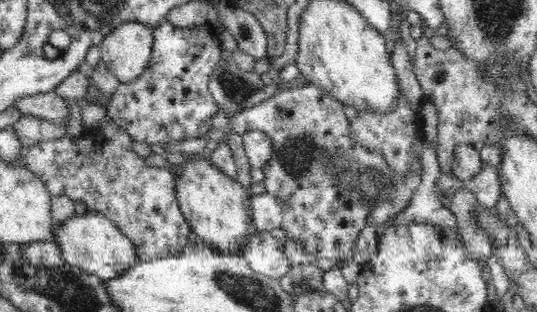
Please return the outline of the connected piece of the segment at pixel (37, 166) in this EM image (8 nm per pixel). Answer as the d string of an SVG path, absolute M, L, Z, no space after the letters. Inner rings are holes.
M109 111L98 123L86 128L81 137L66 137L48 139L28 147L24 154L24 166L39 178L52 197L67 196L73 201L81 201L88 213L107 216L119 230L125 232L138 247L139 259L155 260L179 255L189 244L191 224L179 208L177 191L178 179L175 173L167 167L149 165L141 155L135 153L135 139L114 120Z

